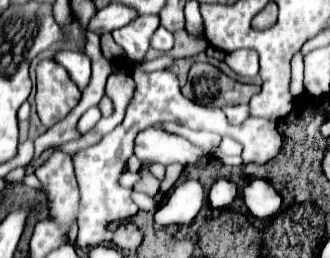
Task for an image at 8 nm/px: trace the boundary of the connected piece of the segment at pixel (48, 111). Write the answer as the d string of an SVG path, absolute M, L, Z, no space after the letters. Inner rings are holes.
M41 60L37 72L37 114L41 122L51 128L65 118L79 102L81 90L71 80L67 70L55 60Z

